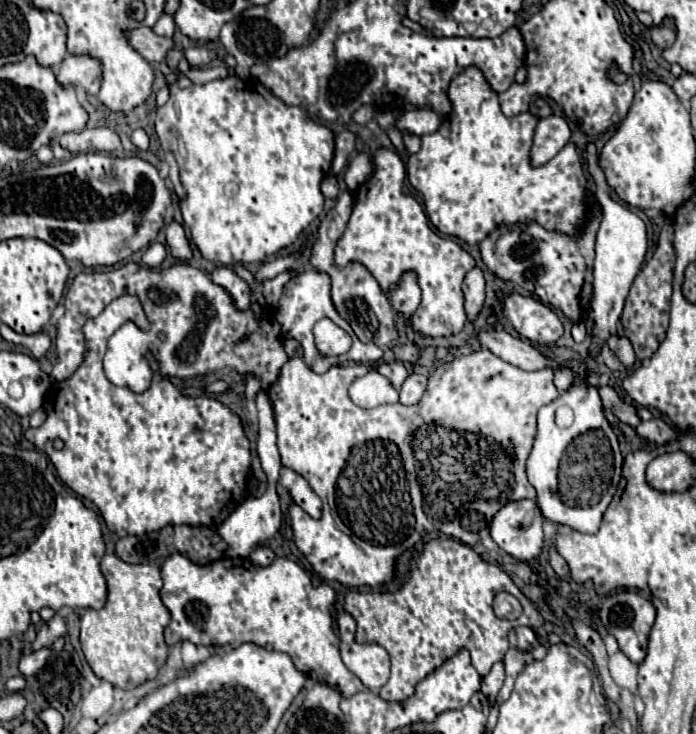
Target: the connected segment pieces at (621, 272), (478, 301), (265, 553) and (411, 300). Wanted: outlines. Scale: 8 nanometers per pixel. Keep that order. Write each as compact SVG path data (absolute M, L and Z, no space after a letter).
M588 143L586 147L586 161L588 171L594 181L596 181L596 201L602 207L602 223L598 229L598 237L596 237L596 259L594 259L594 295L590 301L590 311L588 311L588 319L594 323L592 325L592 345L590 345L590 357L600 355L602 347L606 345L608 337L616 335L616 325L620 321L622 315L622 307L624 301L628 297L630 285L644 261L646 249L648 249L648 237L646 237L646 225L644 221L634 215L632 211L628 211L626 207L622 207L620 203L610 199L608 193L608 185L604 179L602 169L598 167L598 153L594 143Z
M476 265L472 267L466 277L464 277L464 285L462 285L462 291L464 291L464 297L466 297L466 303L464 303L464 309L468 313L468 319L474 321L478 311L482 309L484 305L484 287L486 287L486 281L484 281L484 271Z
M258 545L250 553L250 561L256 563L256 565L270 565L270 561L274 561L274 557L276 557L274 551L266 545Z
M406 271L402 279L398 281L398 287L392 291L392 307L406 317L410 317L416 307L420 305L420 285L418 285L418 275L414 271Z

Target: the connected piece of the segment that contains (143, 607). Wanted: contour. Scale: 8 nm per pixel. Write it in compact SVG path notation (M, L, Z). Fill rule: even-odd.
M104 555L100 561L100 569L108 583L108 597L102 609L82 611L82 651L88 665L100 679L106 679L120 689L134 689L136 685L154 679L168 655L164 627L170 623L170 611L160 599L160 567L130 565L124 563L118 555Z

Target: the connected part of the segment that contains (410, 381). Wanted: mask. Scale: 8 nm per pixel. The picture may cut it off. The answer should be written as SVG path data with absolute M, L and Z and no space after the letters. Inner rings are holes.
M412 373L412 375L408 375L408 379L404 381L404 385L400 389L400 403L402 405L416 405L422 399L424 391L426 391L426 377Z

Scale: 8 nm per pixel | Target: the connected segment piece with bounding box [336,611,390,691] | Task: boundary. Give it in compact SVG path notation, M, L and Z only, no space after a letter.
M338 611L336 625L340 633L340 653L346 667L368 687L378 691L390 677L390 657L378 643L356 641L356 621L348 611Z

